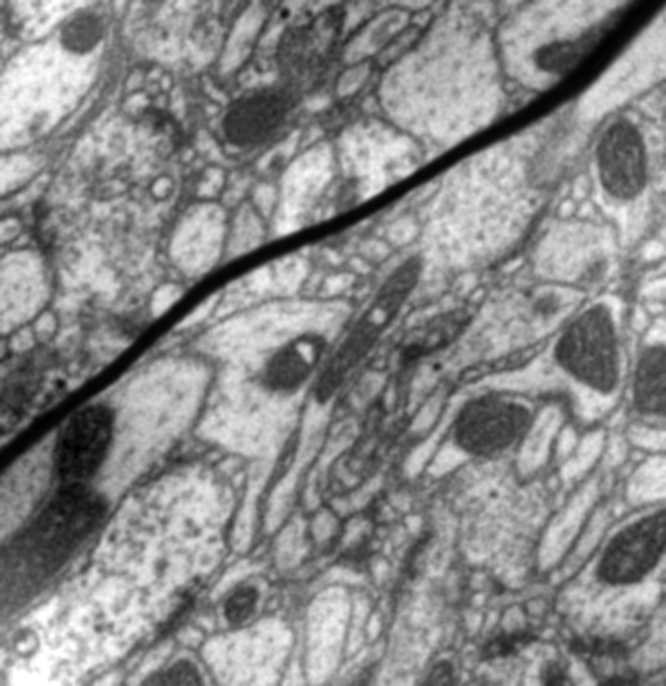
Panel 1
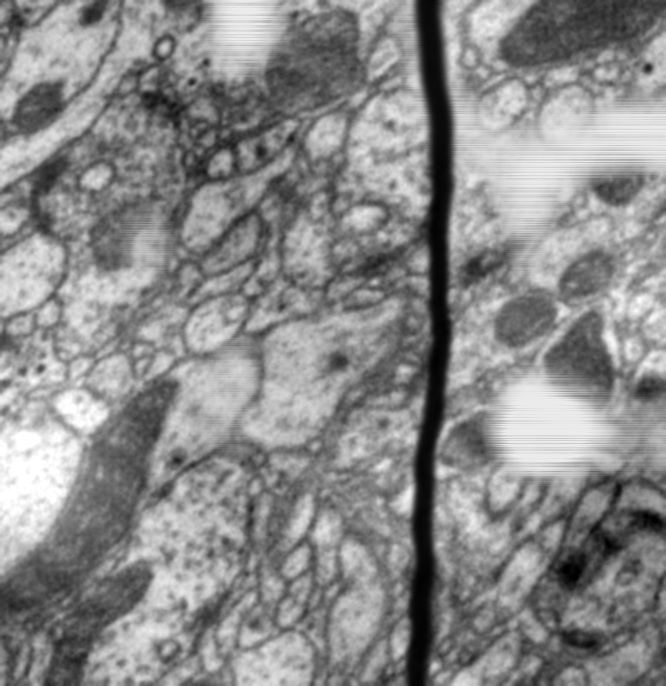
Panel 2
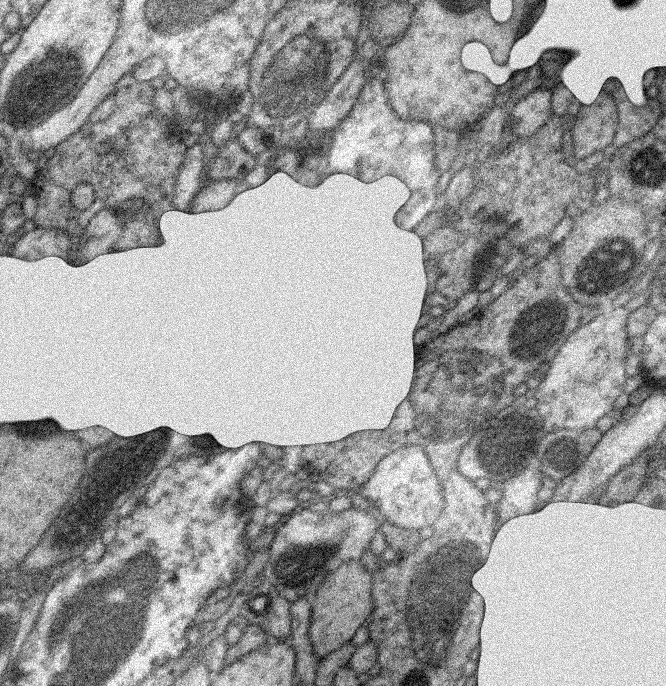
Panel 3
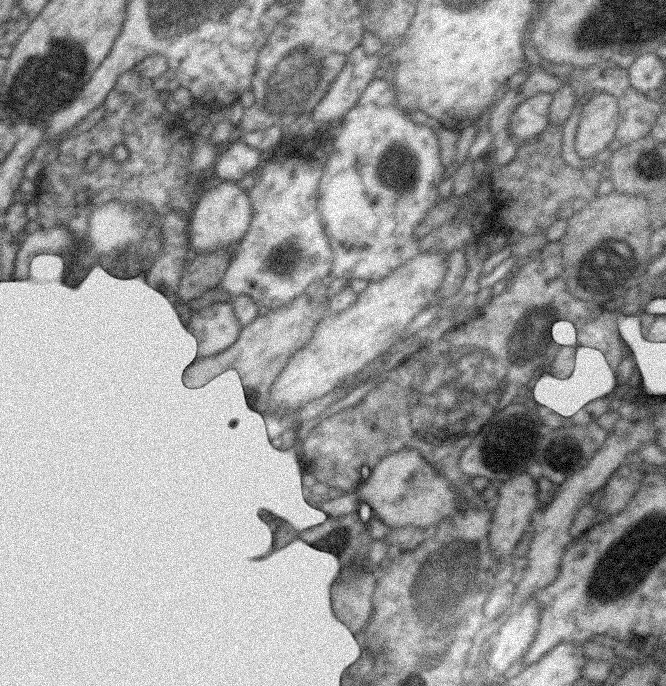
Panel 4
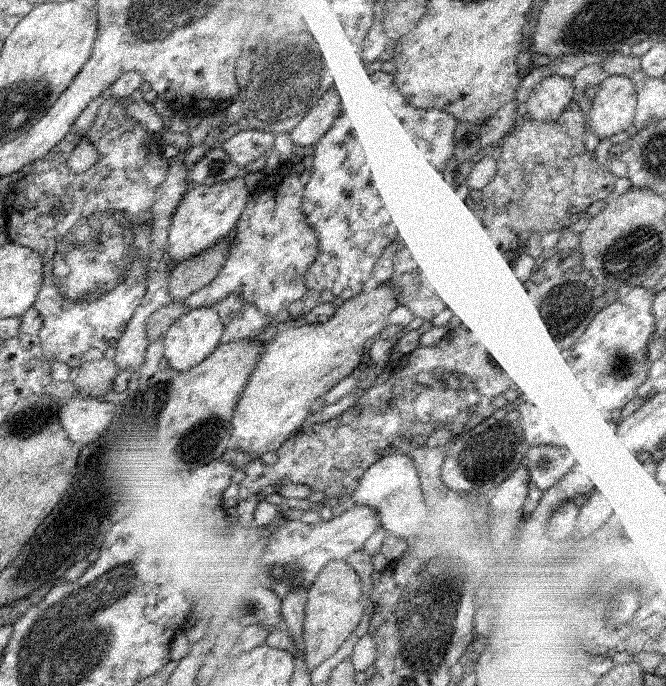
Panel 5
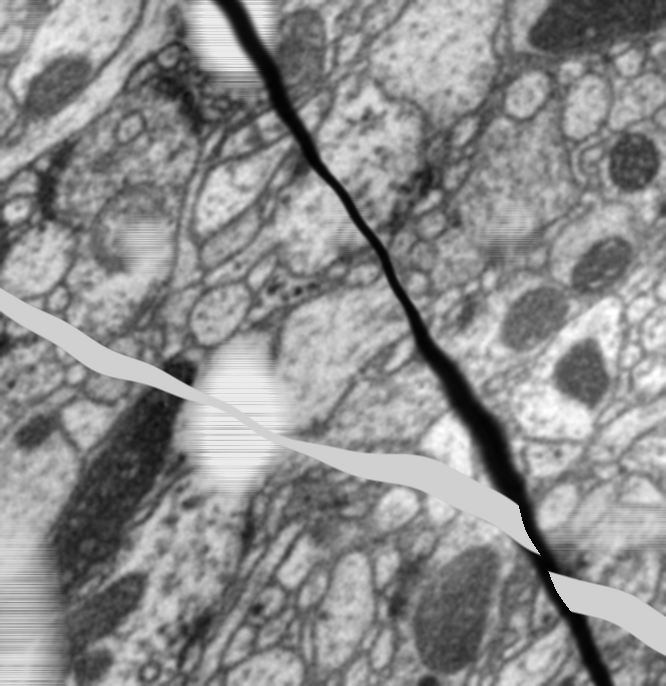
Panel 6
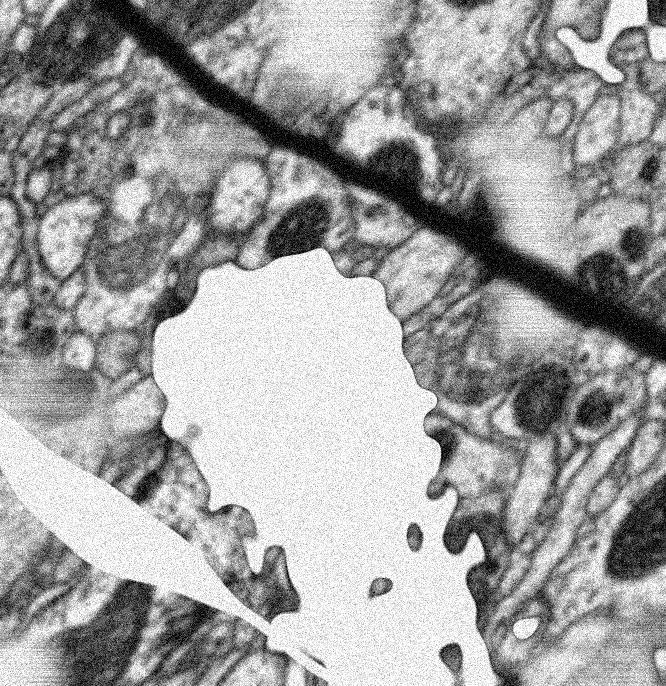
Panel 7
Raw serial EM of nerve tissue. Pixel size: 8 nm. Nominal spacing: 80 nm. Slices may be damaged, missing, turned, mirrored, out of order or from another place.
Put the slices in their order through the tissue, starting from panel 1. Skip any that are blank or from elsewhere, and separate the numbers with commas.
1, 2, 6, 5, 3, 4, 7

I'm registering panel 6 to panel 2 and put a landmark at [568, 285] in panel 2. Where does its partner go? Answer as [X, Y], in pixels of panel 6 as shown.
[580, 280]

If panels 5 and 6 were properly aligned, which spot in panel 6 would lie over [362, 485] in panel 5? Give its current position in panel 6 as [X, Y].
[417, 444]

